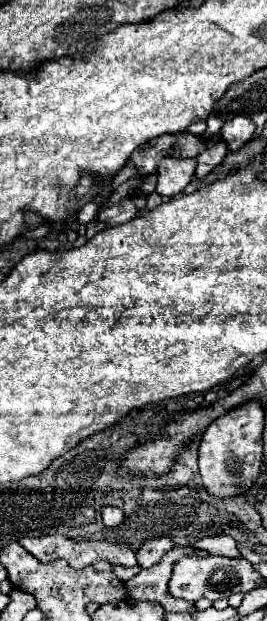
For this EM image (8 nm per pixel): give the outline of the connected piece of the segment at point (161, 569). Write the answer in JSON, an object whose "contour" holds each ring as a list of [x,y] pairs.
{"contour":[[[174,546],[156,568],[146,568],[140,574],[136,574],[132,580],[128,580],[128,590],[132,600],[150,600],[150,602],[164,602],[168,596],[168,580],[172,566],[182,558],[182,556],[208,556],[204,550],[196,550],[190,546]]]}

